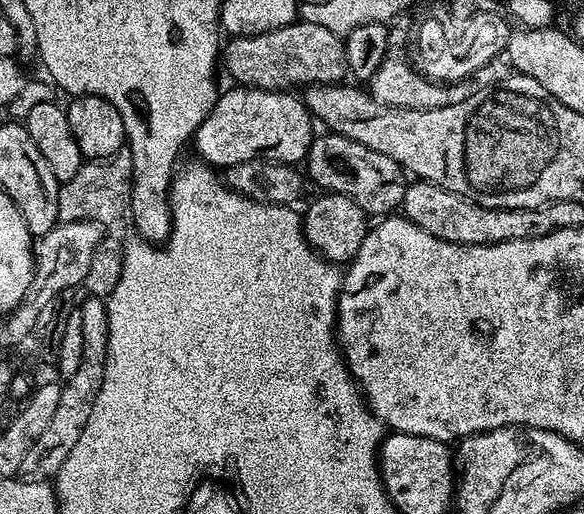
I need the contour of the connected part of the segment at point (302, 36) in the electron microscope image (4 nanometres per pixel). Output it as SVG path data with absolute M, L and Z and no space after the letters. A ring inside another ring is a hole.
M302 21L267 33L230 38L223 47L223 67L229 70L234 84L262 87L265 91L297 89L293 87L314 83L341 83L349 75L344 38L320 25Z

